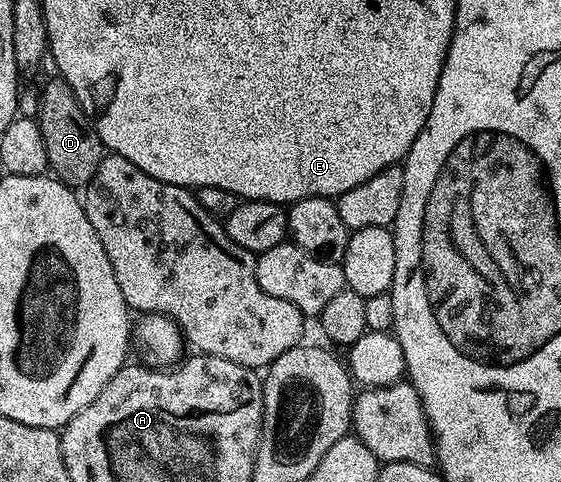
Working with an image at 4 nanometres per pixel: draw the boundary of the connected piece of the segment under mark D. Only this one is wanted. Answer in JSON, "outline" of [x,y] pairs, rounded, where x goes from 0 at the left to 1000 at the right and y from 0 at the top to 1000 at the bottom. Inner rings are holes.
{"outline":[[[93,158],[73,176],[64,247],[71,278],[78,278],[78,311],[86,311],[86,349],[96,371],[134,394],[152,392],[178,349],[185,309],[121,168]]]}

